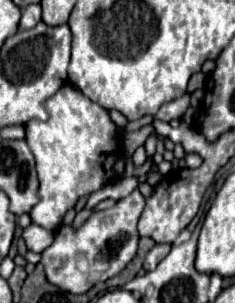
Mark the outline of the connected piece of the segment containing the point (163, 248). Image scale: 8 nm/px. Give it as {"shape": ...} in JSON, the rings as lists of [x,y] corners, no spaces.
{"shape":[[[156,244],[148,254],[146,254],[146,260],[144,260],[144,270],[154,270],[156,264],[170,252],[170,244]]]}

